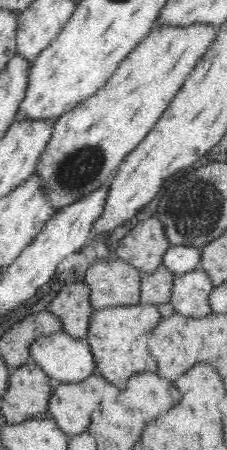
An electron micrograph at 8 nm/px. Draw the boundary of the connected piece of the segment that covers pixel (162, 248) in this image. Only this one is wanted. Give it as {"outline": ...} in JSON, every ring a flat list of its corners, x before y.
{"outline":[[157,217,148,218,138,222,121,239,116,258,137,267,142,273,149,273,162,264,170,245,164,233,164,224]]}

